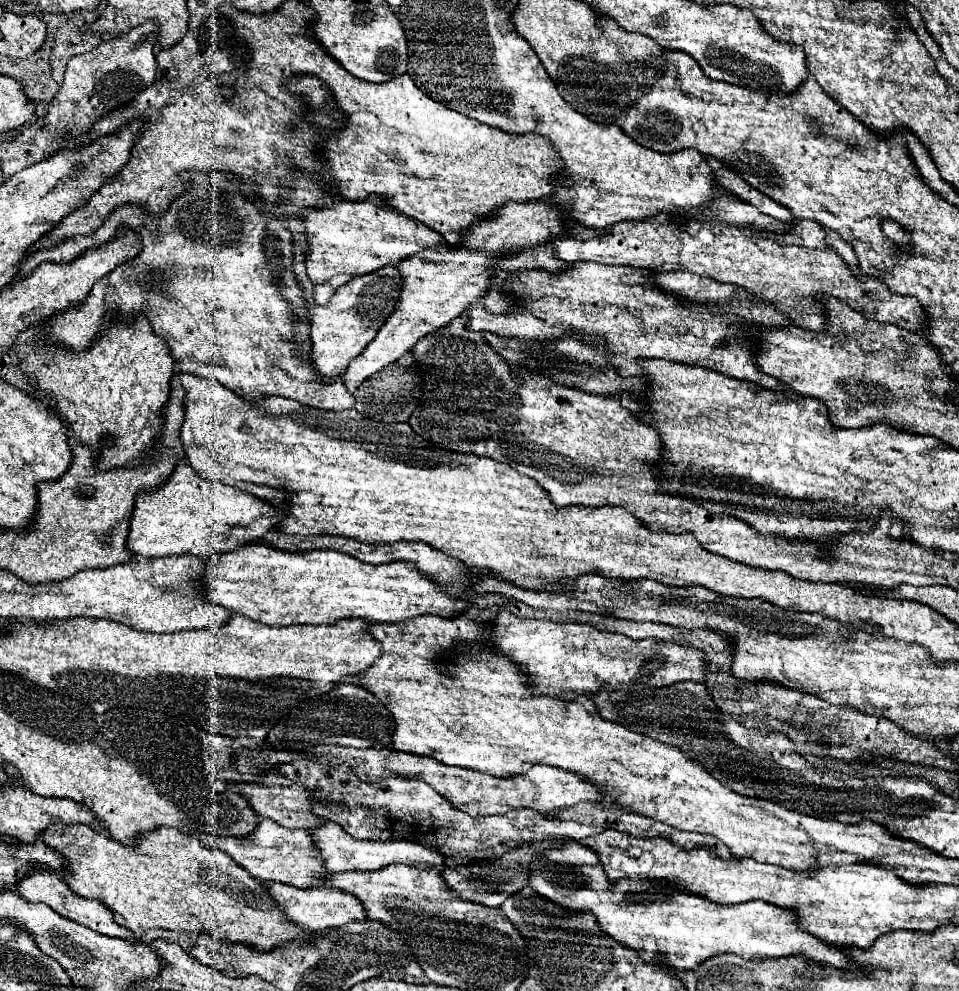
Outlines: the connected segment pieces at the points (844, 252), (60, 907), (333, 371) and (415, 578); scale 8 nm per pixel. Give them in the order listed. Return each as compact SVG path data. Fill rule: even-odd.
M827 230L827 242L835 248L835 252L851 266L851 270L855 272L855 274L859 274L859 266L857 266L857 256L855 256L855 252L853 252L853 248L845 242L845 240L841 240L835 232L831 232L831 230Z
M29 872L29 876L25 876L25 880L21 880L21 884L17 884L17 892L23 900L27 902L45 902L47 906L51 906L55 912L59 912L61 916L75 920L77 924L83 924L99 934L105 936L113 936L113 938L123 938L123 940L133 940L135 934L129 932L127 928L121 928L115 924L113 914L109 912L109 908L105 908L101 902L97 900L85 900L77 894L73 894L69 888L65 888L65 882L61 880L61 876L57 876L57 872Z
M387 266L381 268L377 272L371 274L363 274L359 278L351 278L349 284L343 284L335 296L329 300L327 306L317 306L313 310L313 320L311 320L311 342L313 342L313 360L315 360L315 368L323 378L331 378L331 376L339 376L341 372L345 372L345 368L349 366L349 362L361 354L361 350L375 338L375 334L379 332L379 328L385 324L385 320L389 318L389 314L393 312L393 308L397 306L399 294L401 294L401 284L403 278L397 270L397 266Z
M245 544L233 552L213 554L207 560L205 580L199 582L203 586L205 596L211 602L221 604L223 608L245 614L257 622L269 626L289 626L289 624L335 624L343 618L367 618L371 622L401 622L407 618L415 618L421 614L437 614L437 616L455 616L465 610L461 600L449 598L441 592L433 580L421 576L417 568L409 562L393 562L393 564L365 564L349 554L341 554L337 550L313 550L313 552L277 552L277 548L269 548L269 544Z

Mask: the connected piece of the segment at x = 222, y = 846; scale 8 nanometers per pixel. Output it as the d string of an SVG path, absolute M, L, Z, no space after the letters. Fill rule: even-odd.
M261 818L257 828L249 836L241 836L241 838L235 838L235 836L217 838L217 836L197 834L197 832L189 832L189 834L195 838L201 838L205 846L213 846L213 848L219 848L225 854L229 854L237 864L241 864L241 868L245 868L257 880L275 880L275 882L291 884L297 888L309 888L309 886L313 886L313 882L329 876L329 872L323 866L321 856L313 848L309 832L301 830L301 828L291 830L281 824L275 824L273 820Z

